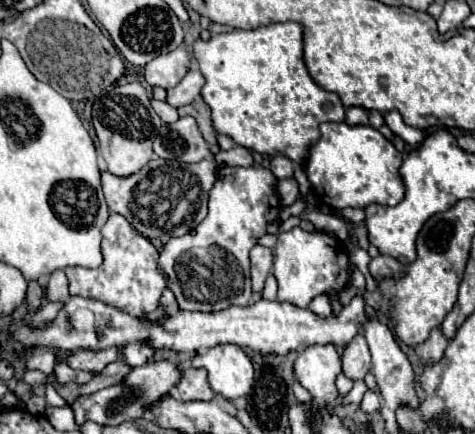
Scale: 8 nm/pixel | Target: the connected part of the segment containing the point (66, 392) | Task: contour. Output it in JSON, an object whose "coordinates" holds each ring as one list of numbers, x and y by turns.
{"coordinates":[[49,376,49,382,57,388,57,392,67,400,67,404,73,404,79,396,81,396,81,386,77,386,77,384,69,384,69,386,57,386,57,382,55,382,55,378,53,376]]}

